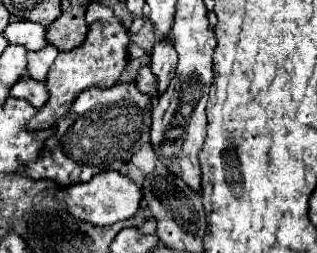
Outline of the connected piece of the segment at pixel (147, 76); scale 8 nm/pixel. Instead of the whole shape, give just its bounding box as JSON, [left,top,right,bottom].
[134,65,156,97]

